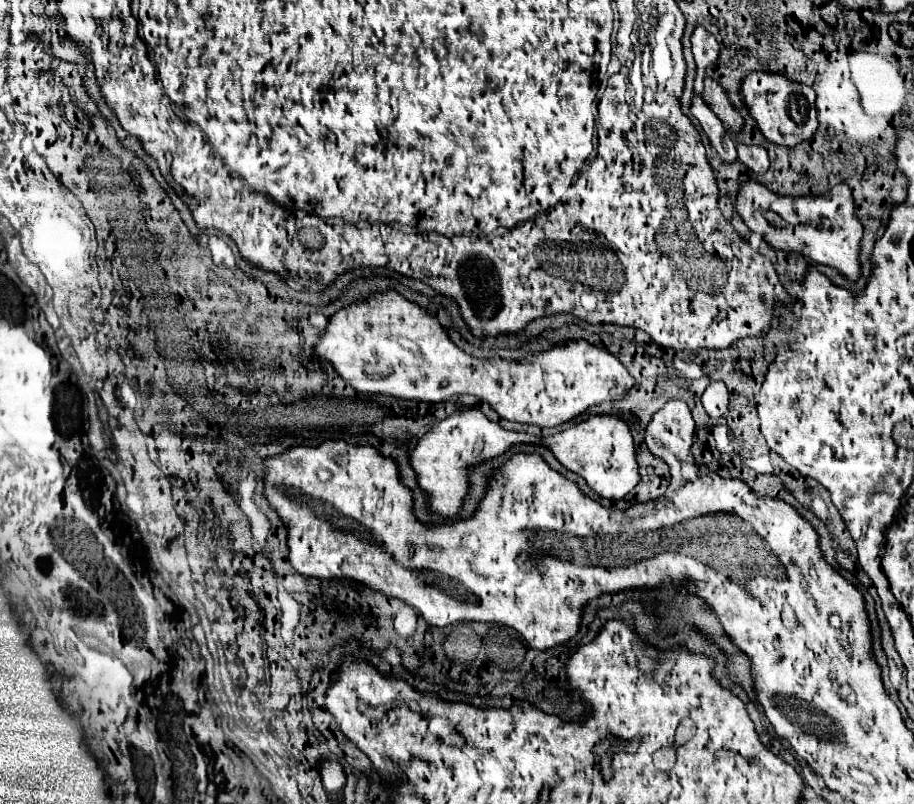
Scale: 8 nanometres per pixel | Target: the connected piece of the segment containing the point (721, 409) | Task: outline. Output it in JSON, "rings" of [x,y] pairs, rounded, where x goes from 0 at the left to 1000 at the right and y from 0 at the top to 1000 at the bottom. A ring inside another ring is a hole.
{"rings":[[[791,474],[778,476],[778,479],[771,484],[767,499],[769,499],[769,506],[771,506],[771,511],[776,514],[776,519],[780,519],[780,521],[791,519],[793,511],[795,511],[795,499],[798,499],[798,489],[795,489],[793,476],[791,476]]]}

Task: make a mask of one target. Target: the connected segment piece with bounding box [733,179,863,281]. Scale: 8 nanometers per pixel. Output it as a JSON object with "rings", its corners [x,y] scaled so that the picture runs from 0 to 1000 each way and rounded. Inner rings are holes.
{"rings":[[[828,225],[811,228],[802,255],[811,267],[815,280],[830,290],[841,305],[854,312],[872,312],[889,327],[900,327],[916,332],[931,350],[940,342],[940,297],[942,297],[942,277],[933,267],[933,245],[931,235],[920,228],[911,233],[905,243],[881,243],[881,245],[857,245],[841,238],[837,230]]]}

